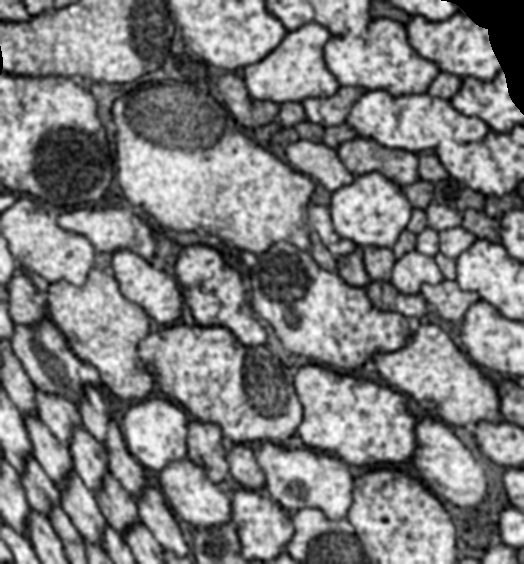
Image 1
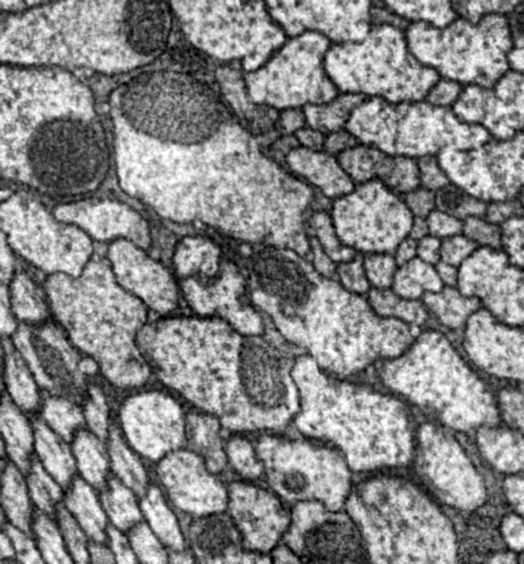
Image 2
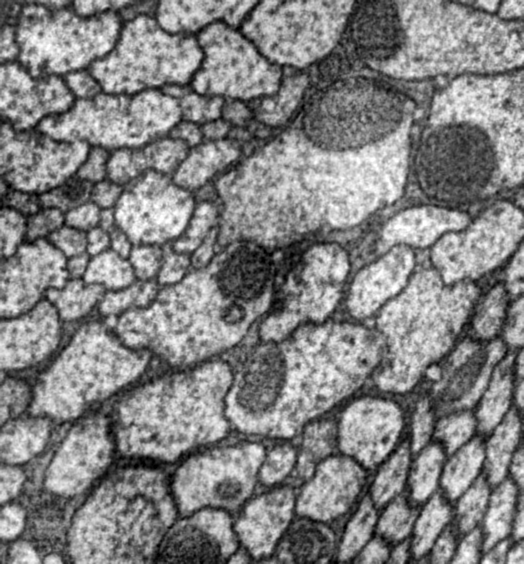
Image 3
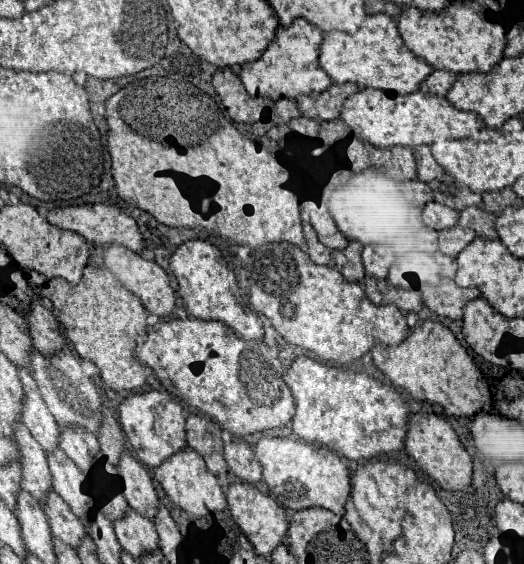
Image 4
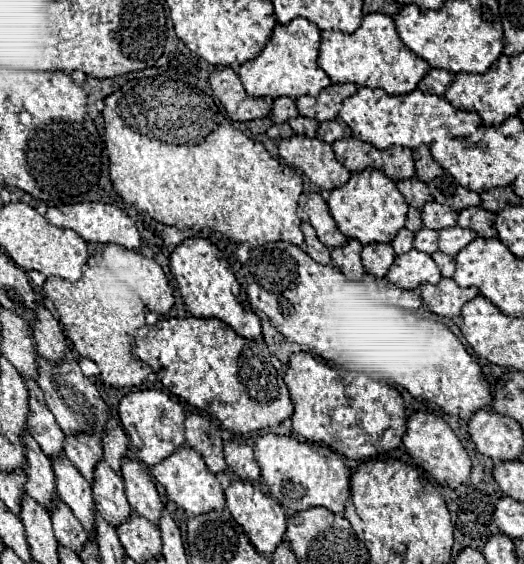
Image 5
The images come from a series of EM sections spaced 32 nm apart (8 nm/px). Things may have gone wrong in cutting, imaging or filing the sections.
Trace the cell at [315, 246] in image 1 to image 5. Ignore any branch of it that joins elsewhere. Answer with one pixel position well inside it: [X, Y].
[314, 250]

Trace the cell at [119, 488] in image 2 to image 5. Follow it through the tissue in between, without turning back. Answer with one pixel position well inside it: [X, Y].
[141, 539]

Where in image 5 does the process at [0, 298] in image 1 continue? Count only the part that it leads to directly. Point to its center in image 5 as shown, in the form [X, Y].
[17, 345]

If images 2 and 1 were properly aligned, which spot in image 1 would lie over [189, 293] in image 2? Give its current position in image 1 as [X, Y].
[191, 301]

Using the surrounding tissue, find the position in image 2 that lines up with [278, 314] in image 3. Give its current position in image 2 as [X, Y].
[243, 306]

